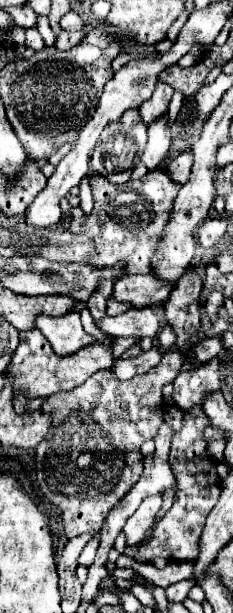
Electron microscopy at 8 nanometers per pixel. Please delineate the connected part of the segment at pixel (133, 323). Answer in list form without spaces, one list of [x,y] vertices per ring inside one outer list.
[[[132,308],[116,318],[106,316],[98,328],[108,336],[132,336],[132,338],[156,338],[160,322],[152,308]]]

